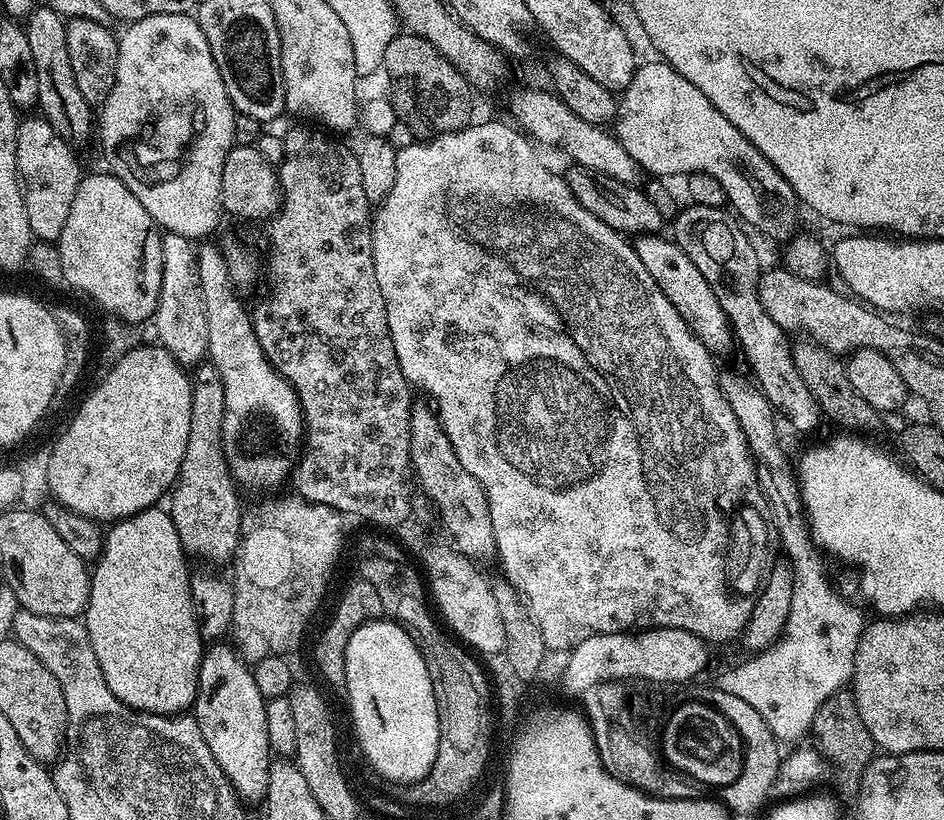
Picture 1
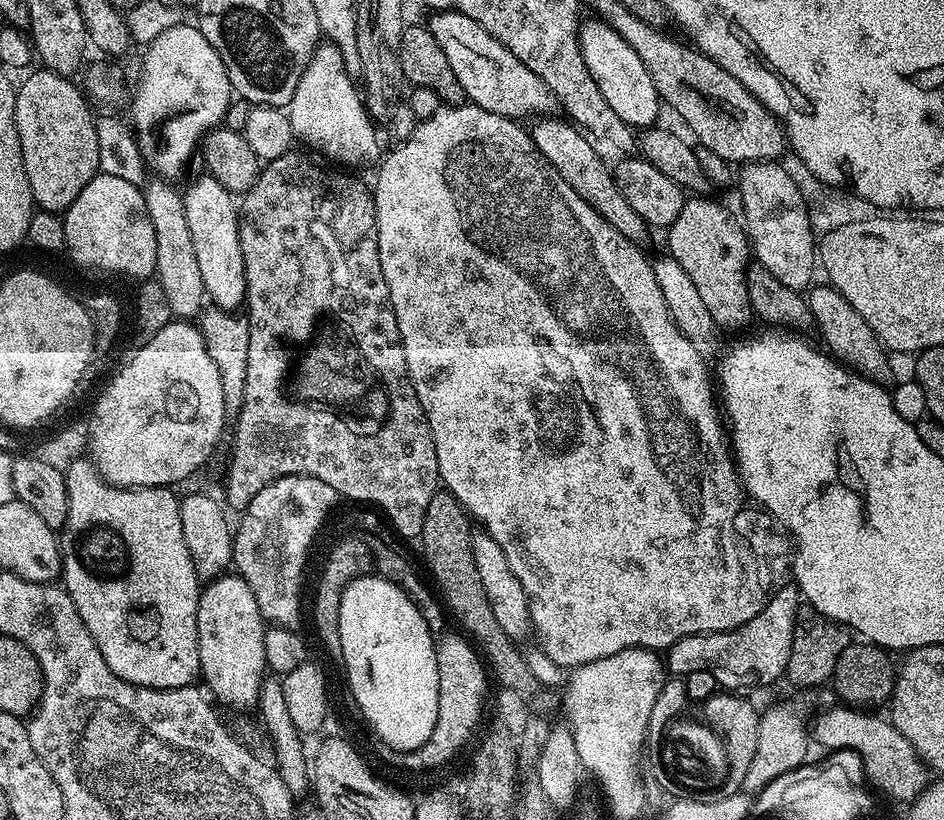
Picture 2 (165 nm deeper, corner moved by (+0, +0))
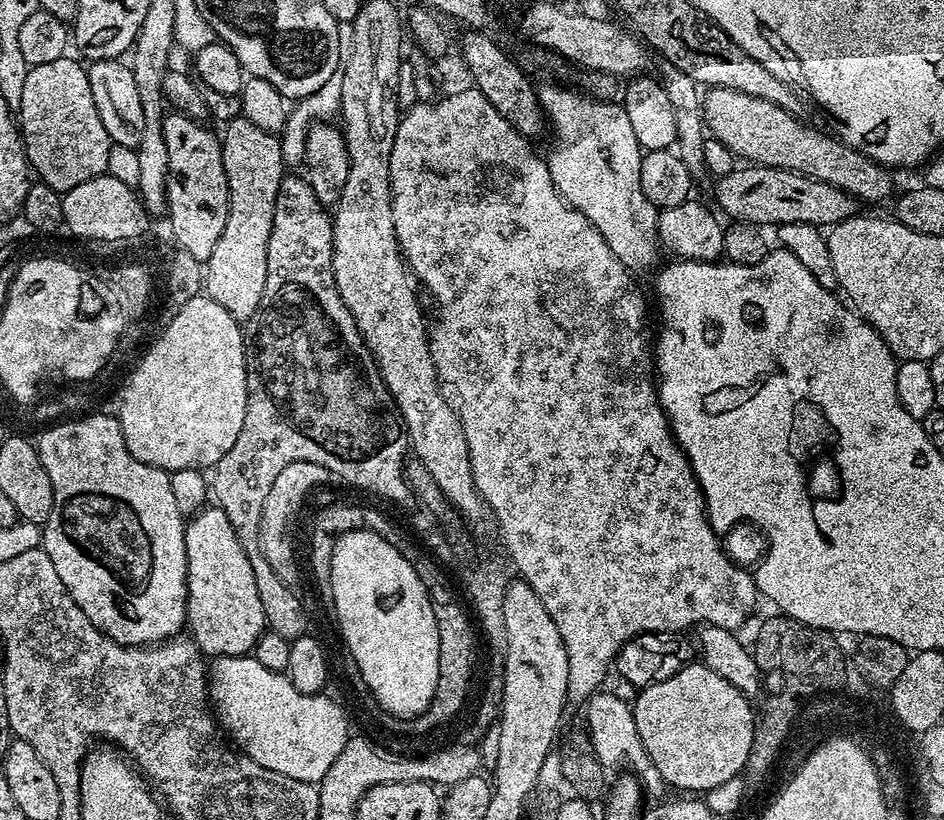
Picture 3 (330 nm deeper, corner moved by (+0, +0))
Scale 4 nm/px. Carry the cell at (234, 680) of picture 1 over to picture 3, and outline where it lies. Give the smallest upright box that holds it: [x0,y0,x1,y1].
[184,506,266,657]

